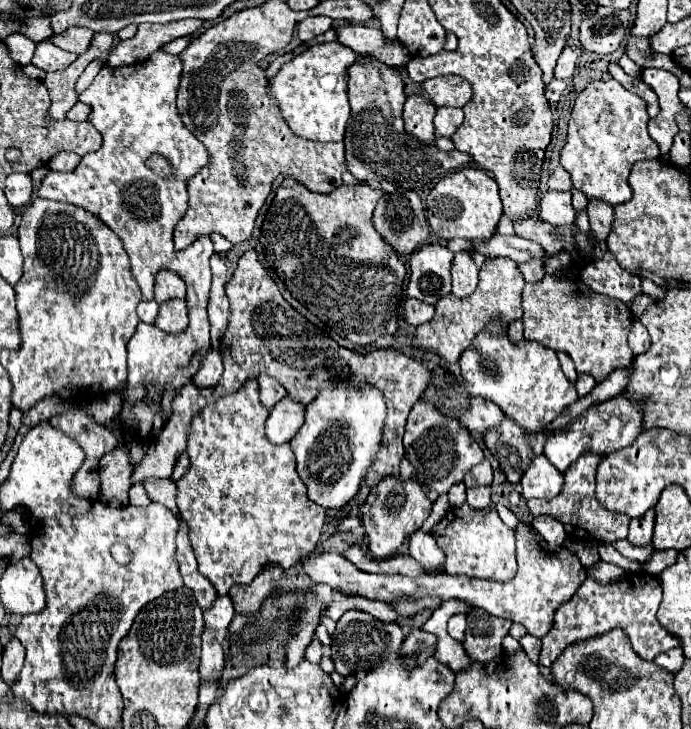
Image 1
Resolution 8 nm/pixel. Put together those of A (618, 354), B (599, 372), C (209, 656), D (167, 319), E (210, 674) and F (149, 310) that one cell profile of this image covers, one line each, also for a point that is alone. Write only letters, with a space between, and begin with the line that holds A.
A B
C E
D
F

